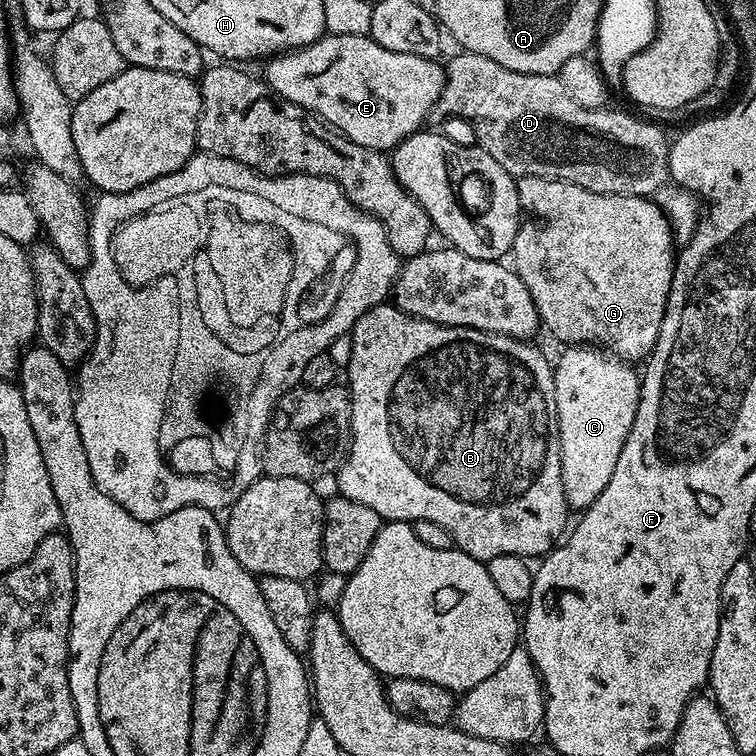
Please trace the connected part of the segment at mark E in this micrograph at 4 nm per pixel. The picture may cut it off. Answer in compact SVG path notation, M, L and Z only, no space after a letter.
M325 34L304 48L293 48L291 52L271 57L263 65L265 68L262 76L273 92L319 116L324 123L343 132L346 138L350 138L350 142L358 142L358 146L387 153L398 147L406 137L421 131L423 124L420 123L431 117L434 102L438 102L444 89L444 68L436 63L435 59L427 56L386 50L378 46L371 35Z

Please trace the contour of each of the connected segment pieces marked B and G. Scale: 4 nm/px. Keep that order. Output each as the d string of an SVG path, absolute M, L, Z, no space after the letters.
M391 302L366 310L366 314L362 314L362 318L358 318L358 322L352 327L350 335L352 349L346 369L349 380L346 387L352 398L352 445L348 447L348 455L344 457L340 471L334 476L334 481L336 480L337 486L340 487L337 488L339 495L354 502L362 502L362 506L370 506L370 510L374 510L388 522L438 522L438 526L442 526L442 530L450 534L453 545L476 560L487 562L490 558L498 558L498 554L514 554L525 558L547 556L569 527L570 509L562 486L554 368L550 360L548 364L547 358L535 348L535 343L483 332L477 328L442 326L426 322L422 318L406 314Z
M541 176L519 177L516 189L520 199L520 211L524 217L512 243L510 260L515 267L518 278L522 278L522 282L526 282L526 290L530 290L530 298L534 298L534 306L540 315L541 325L545 329L549 328L558 339L565 340L563 343L568 346L599 346L611 352L613 356L618 356L621 360L629 362L637 362L636 360L640 359L643 361L651 356L652 348L656 345L656 339L660 333L672 285L674 237L672 235L672 221L669 220L667 212L660 209L655 199L647 196L611 196L605 192L591 192L565 180L551 180Z

